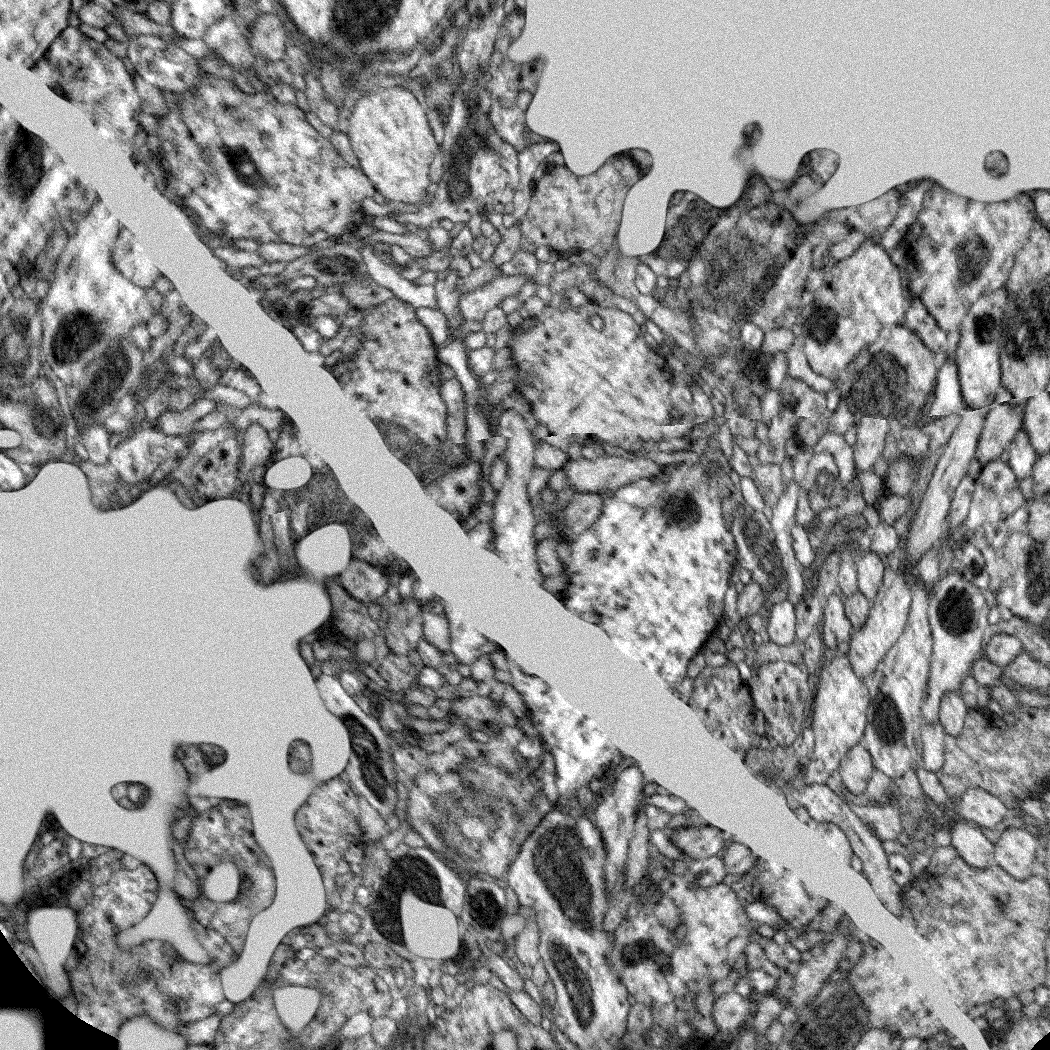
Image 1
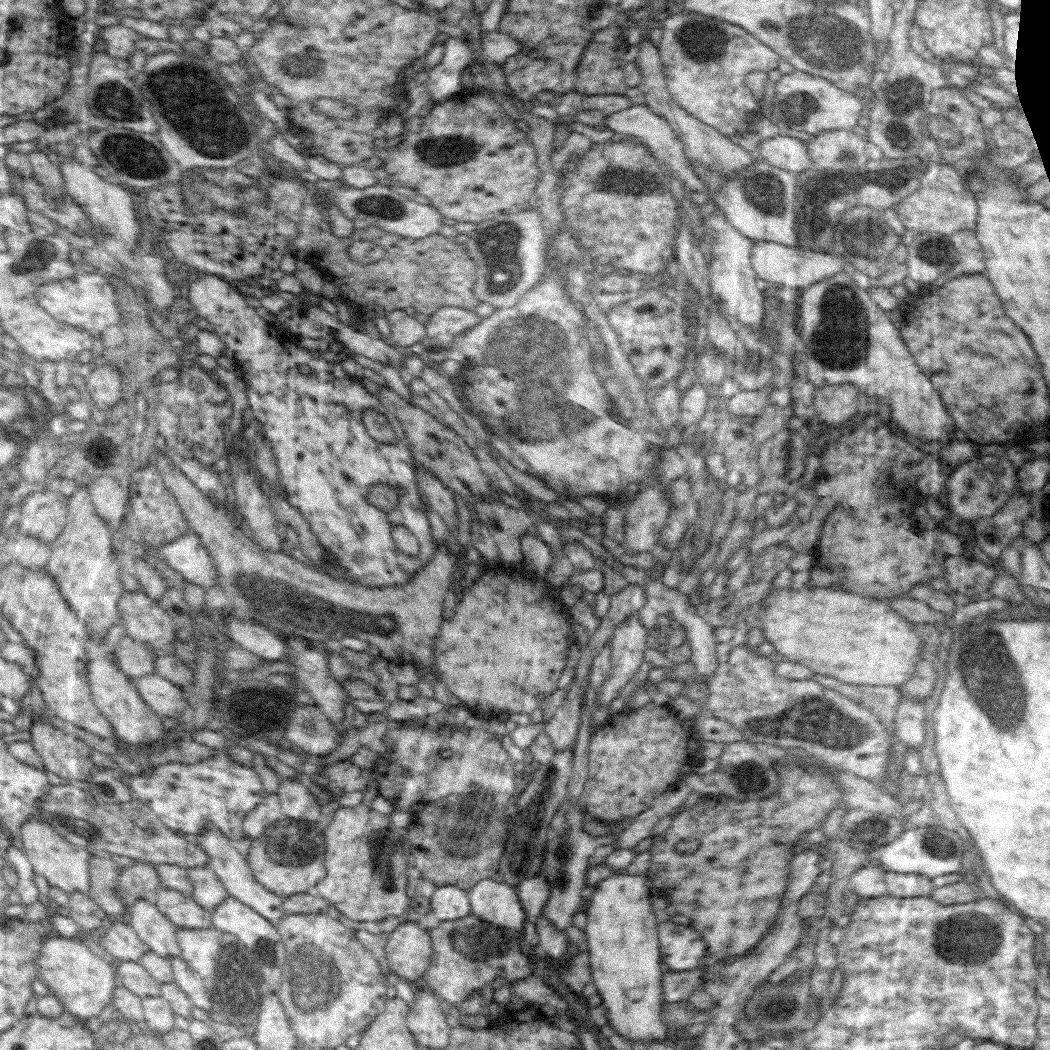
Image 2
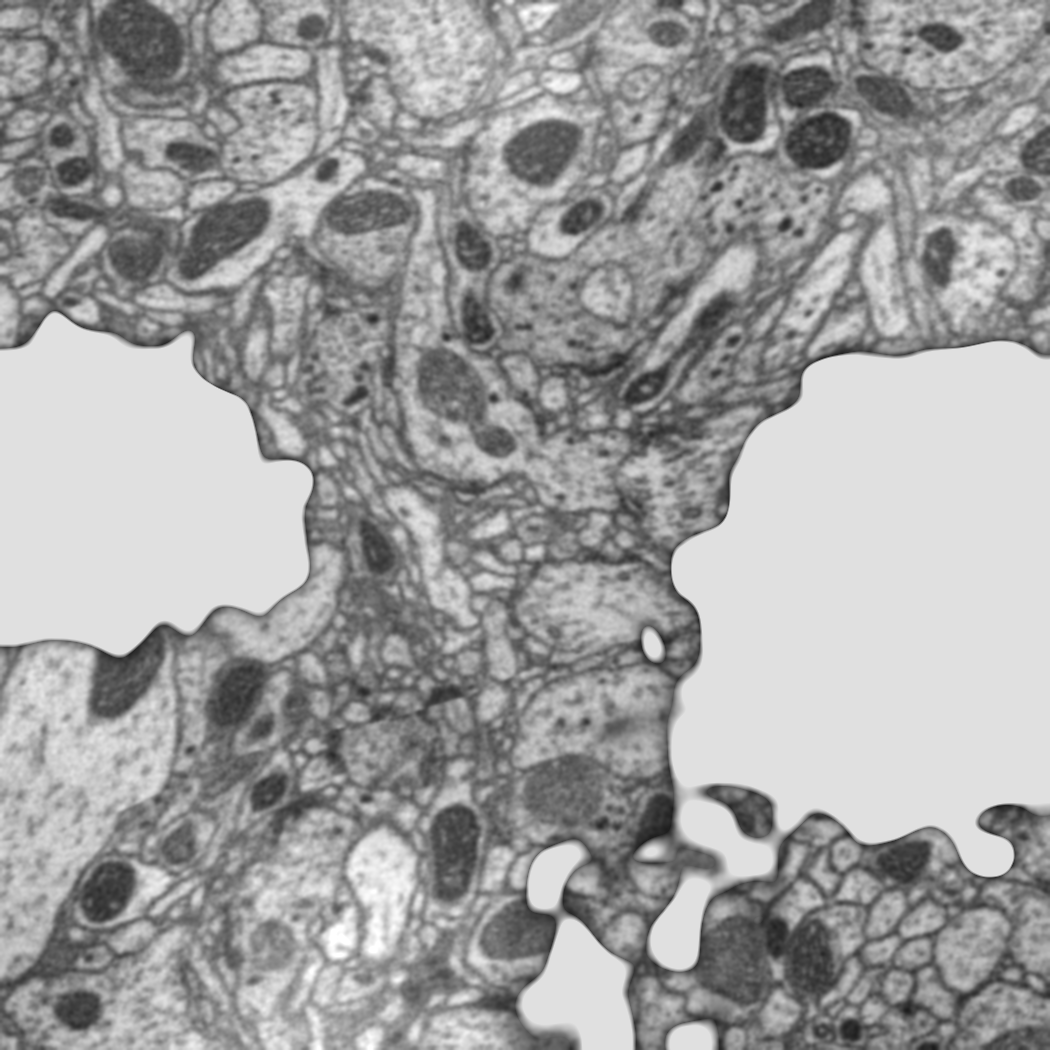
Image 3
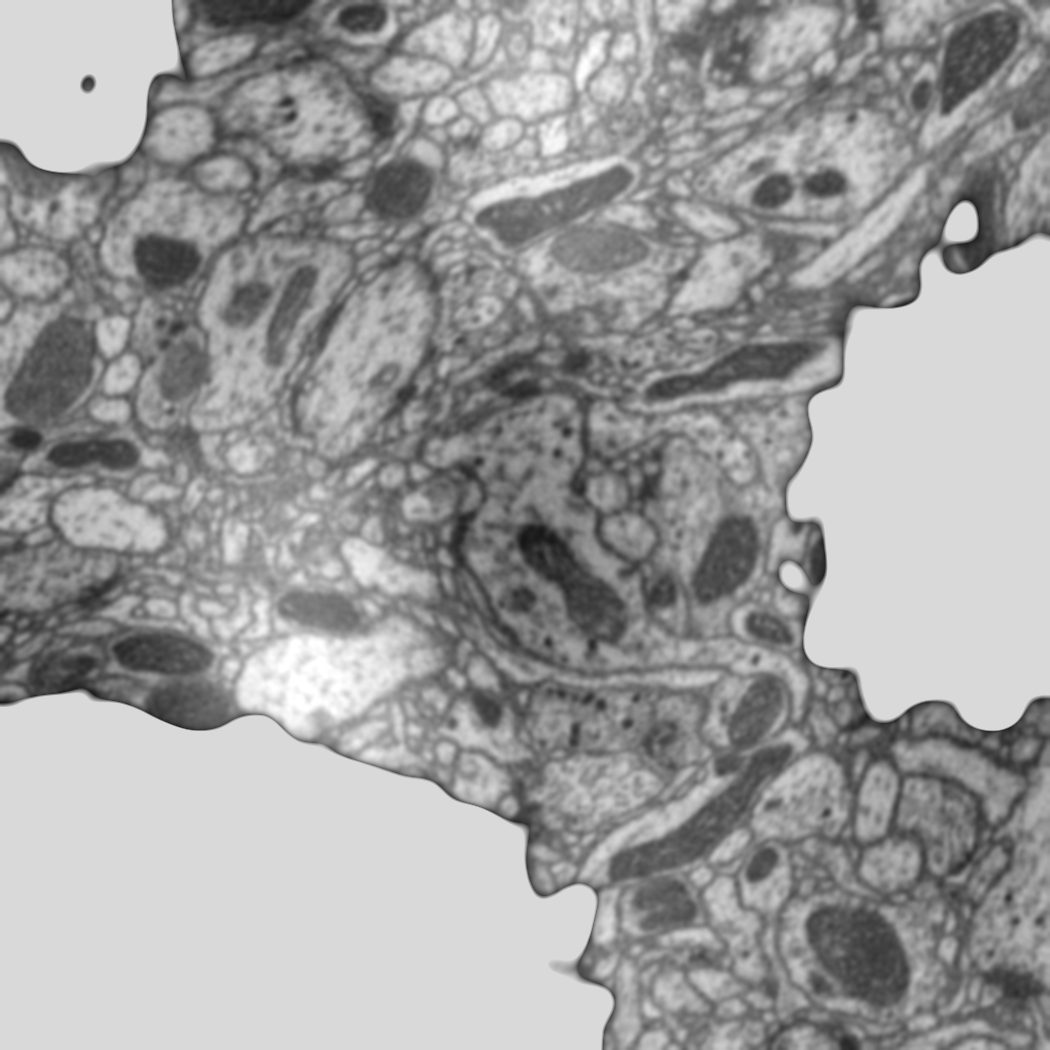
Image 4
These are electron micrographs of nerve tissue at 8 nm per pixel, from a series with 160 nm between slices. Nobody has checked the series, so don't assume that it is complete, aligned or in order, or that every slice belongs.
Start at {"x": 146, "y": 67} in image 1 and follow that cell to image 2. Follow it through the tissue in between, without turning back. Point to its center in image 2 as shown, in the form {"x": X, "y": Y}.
{"x": 979, "y": 488}

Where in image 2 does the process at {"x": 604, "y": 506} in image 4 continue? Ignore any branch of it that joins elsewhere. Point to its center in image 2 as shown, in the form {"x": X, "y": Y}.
{"x": 406, "y": 331}

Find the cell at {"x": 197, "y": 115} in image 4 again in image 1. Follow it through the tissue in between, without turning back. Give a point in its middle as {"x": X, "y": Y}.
{"x": 888, "y": 382}

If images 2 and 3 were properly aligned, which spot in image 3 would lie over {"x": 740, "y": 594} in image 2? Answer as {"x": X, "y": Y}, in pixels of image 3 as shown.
{"x": 331, "y": 569}

